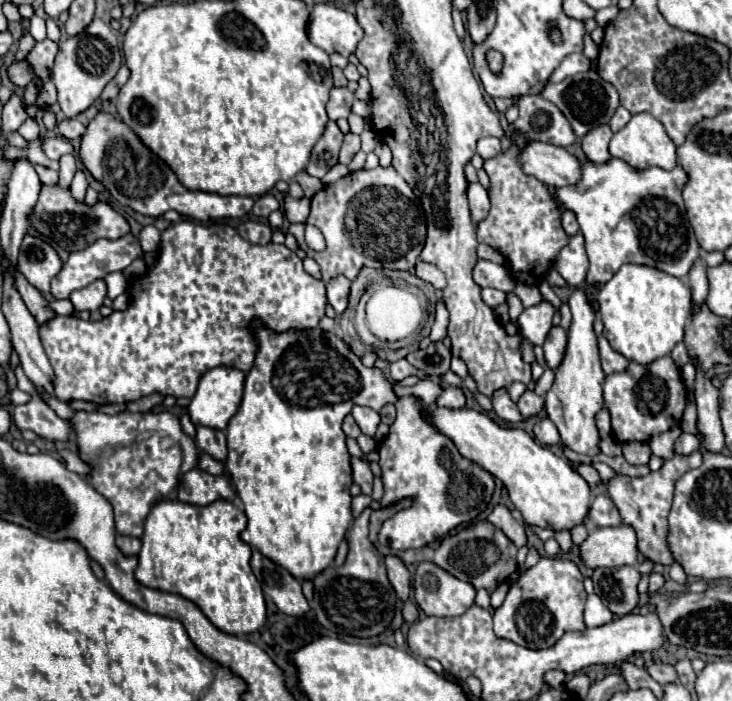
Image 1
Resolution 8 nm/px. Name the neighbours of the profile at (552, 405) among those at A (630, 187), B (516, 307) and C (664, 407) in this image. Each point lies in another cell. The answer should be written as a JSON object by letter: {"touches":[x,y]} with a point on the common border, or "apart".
{"A":{"touches":[587,300]},"B":"apart","C":{"touches":[602,392]}}

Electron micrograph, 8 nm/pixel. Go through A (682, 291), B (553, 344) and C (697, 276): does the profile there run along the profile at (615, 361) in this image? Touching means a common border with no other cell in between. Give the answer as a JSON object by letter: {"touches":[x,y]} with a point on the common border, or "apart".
{"A":{"touches":[615,350]},"B":"apart","C":"apart"}

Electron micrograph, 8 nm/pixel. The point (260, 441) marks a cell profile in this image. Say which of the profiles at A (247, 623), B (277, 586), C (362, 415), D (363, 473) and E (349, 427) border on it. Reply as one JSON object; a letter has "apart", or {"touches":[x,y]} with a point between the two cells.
{"A":{"touches":[244,528]},"B":{"touches":[276,563]},"C":{"touches":[365,406]},"D":{"touches":[351,469]},"E":{"touches":[341,425]}}

